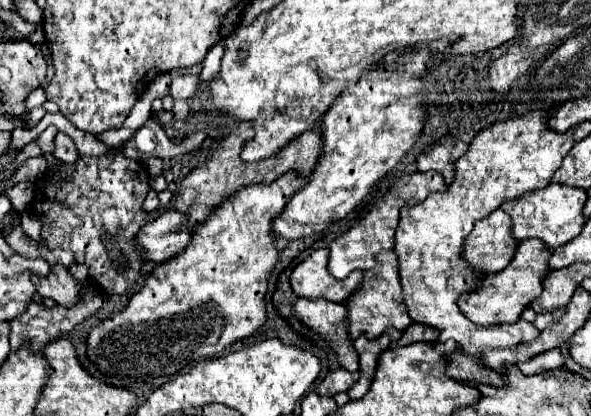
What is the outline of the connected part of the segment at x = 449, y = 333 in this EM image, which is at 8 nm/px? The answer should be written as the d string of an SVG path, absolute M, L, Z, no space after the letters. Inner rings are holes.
M542 106L482 128L470 142L468 152L456 160L456 178L446 192L434 192L424 202L406 206L400 212L394 252L400 260L400 282L410 318L418 324L438 328L440 342L456 340L462 346L462 352L456 352L448 360L448 374L460 382L474 380L488 386L508 386L500 372L482 364L482 352L492 348L516 348L536 340L540 334L540 330L526 320L518 320L510 324L510 328L502 324L474 324L466 320L458 308L458 300L462 294L478 288L484 276L478 268L470 268L462 256L462 244L470 236L474 224L500 208L502 202L550 184L562 158L574 146L574 130L556 132L548 126L552 114L552 106Z

